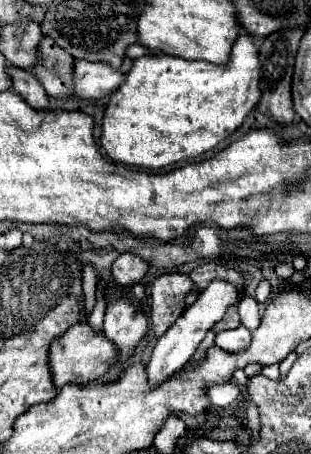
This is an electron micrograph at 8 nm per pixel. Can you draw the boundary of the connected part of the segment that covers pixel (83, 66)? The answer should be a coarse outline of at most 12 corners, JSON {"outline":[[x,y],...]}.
{"outline":[[73,63],[73,95],[101,99],[125,75],[107,63]]}

